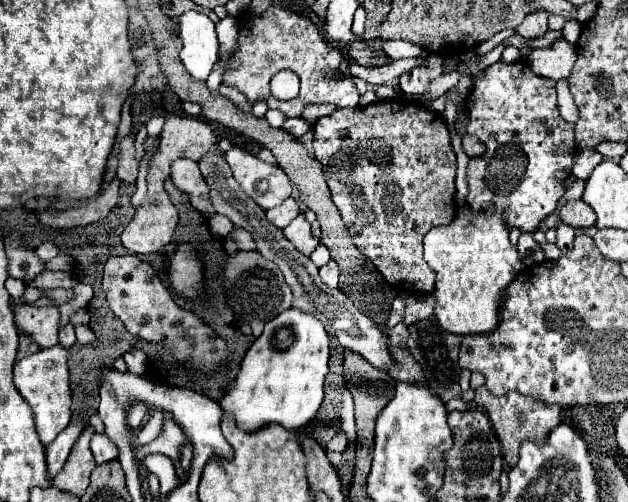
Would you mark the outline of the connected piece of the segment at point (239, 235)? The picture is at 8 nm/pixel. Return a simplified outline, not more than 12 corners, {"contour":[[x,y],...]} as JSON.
{"contour":[[234,227],[232,235],[242,251],[250,251],[252,235],[246,229]]}

